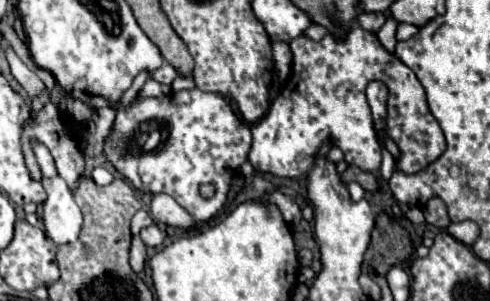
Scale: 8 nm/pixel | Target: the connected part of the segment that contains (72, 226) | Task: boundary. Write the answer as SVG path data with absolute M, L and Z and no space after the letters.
M60 176L44 178L42 186L48 194L44 202L44 216L42 216L46 234L56 244L76 242L82 228L82 212L72 198L72 190Z

